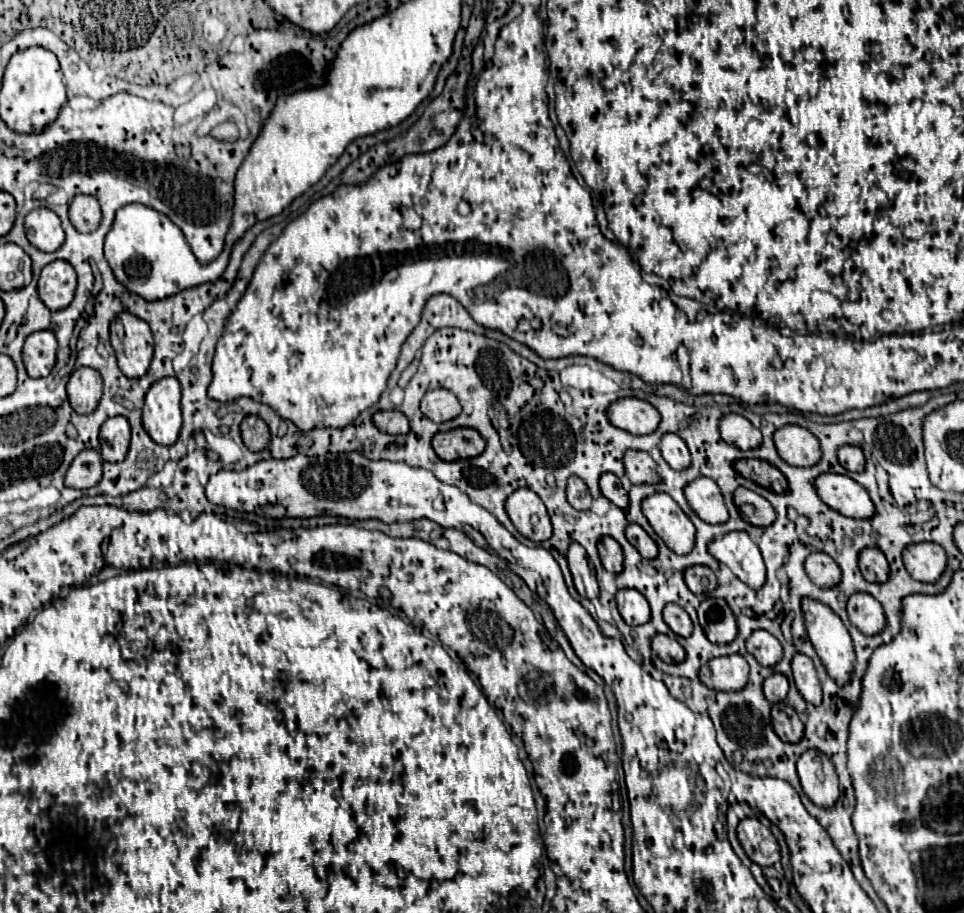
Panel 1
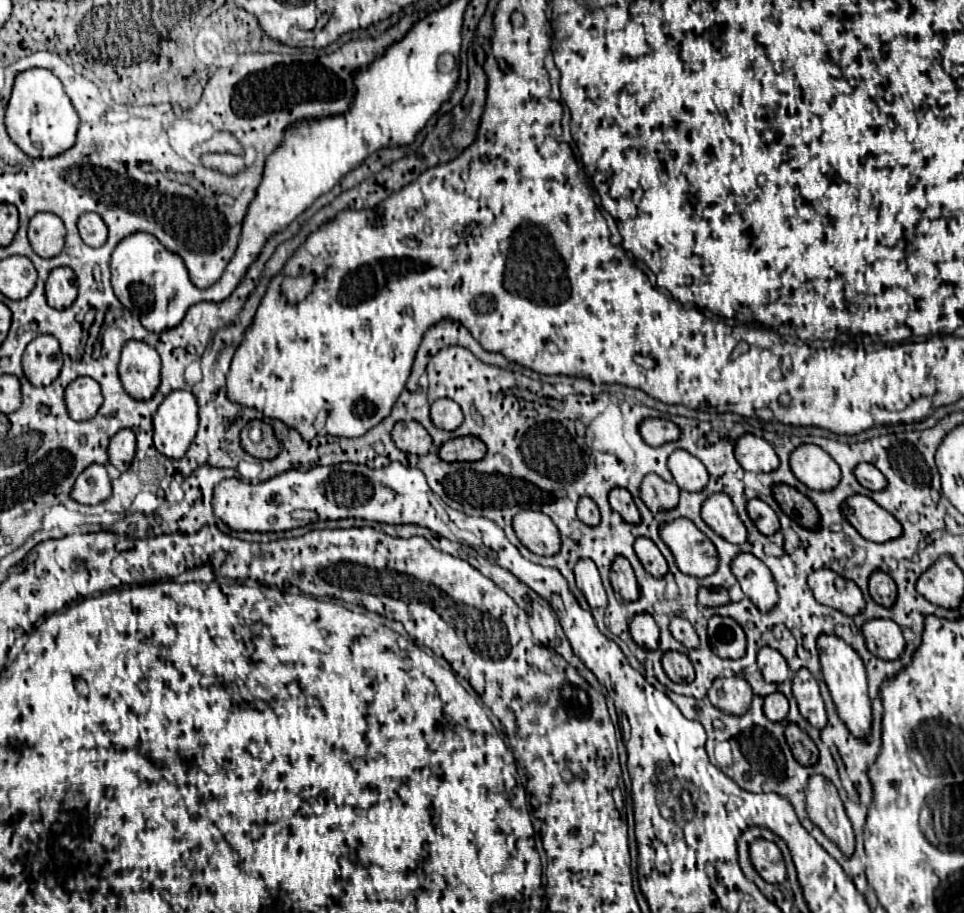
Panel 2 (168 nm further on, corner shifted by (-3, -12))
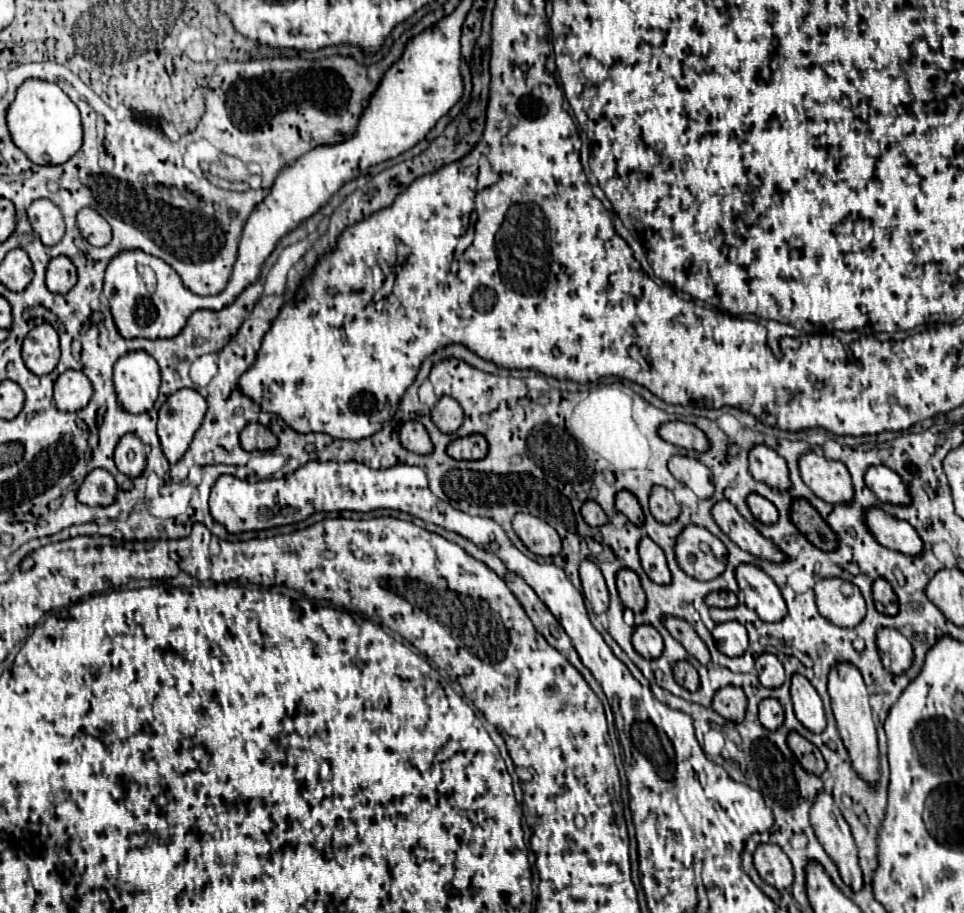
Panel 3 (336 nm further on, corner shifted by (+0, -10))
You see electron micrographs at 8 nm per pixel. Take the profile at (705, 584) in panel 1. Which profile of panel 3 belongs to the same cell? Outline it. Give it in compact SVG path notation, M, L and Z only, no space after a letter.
M712 592L706 596L706 604L716 608L734 608L738 604L738 598L734 592Z

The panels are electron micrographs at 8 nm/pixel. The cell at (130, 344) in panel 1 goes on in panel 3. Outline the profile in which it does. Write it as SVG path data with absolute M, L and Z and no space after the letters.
M128 352L114 364L114 390L118 404L122 410L130 414L142 414L146 410L152 410L160 388L160 368L156 360L148 352Z

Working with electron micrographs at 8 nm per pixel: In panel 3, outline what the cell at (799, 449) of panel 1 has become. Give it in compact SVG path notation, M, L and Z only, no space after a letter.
M806 452L800 458L800 474L806 486L824 502L846 504L854 498L852 478L842 462L826 460L816 452Z

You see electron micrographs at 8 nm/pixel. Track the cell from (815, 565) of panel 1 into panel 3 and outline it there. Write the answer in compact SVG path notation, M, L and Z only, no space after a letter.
M824 578L814 586L818 612L836 626L854 628L866 616L866 604L858 588L854 588L852 596L844 596L840 592L840 578Z

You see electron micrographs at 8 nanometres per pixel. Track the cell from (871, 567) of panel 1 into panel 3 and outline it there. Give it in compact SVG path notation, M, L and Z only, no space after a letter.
M880 578L880 580L874 582L872 596L874 596L876 610L880 614L886 614L886 616L896 616L898 614L898 598L896 598L892 586L886 580Z

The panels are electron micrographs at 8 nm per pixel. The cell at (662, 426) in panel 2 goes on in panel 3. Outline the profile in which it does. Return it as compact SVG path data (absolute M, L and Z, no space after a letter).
M666 422L660 428L660 436L680 448L686 450L696 450L696 452L706 452L710 448L710 442L706 438L706 434L694 426L694 424L686 424L686 422Z

